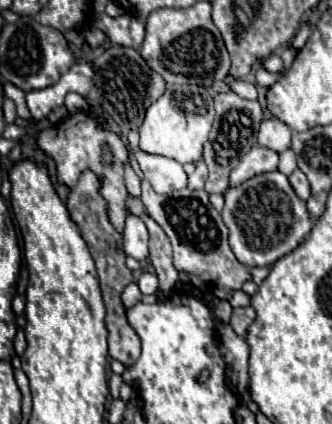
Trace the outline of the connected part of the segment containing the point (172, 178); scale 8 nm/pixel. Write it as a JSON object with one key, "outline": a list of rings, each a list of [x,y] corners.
{"outline":[[[136,130],[128,132],[128,142],[134,148],[134,156],[144,172],[144,178],[152,184],[152,188],[158,194],[170,194],[174,190],[184,190],[188,186],[188,176],[180,162],[142,152],[138,148],[138,132]]]}

